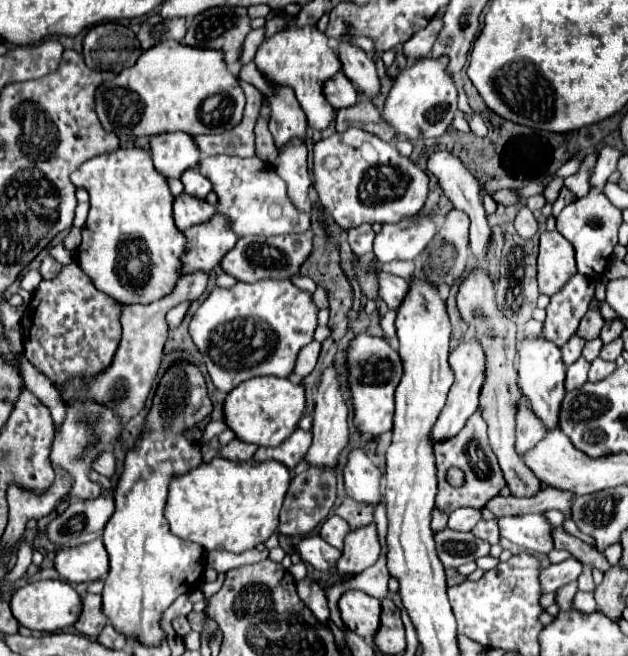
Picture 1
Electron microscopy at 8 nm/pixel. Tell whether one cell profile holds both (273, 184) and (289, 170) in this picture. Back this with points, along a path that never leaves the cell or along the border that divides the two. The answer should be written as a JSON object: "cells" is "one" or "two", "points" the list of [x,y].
{"cells":"two","points":[[273,165],[276,174],[286,182],[288,194],[292,202],[298,207],[298,210],[311,213]]}

